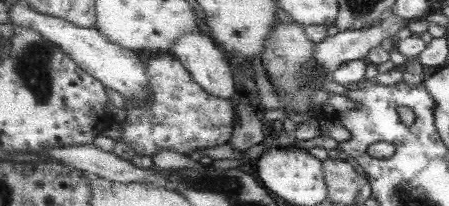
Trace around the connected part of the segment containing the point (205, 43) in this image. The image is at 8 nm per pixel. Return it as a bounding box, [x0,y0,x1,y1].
[173,32,239,99]

